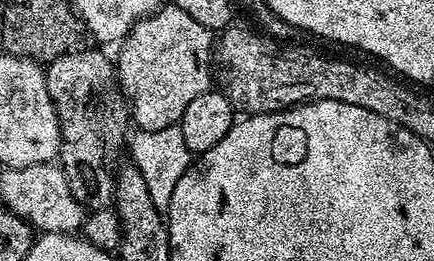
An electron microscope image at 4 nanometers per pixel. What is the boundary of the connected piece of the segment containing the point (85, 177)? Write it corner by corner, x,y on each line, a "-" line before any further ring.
98,47
95,48
87,48
84,50
84,52
79,52
80,50
69,51
61,58
57,58
56,60
51,61
51,63
46,65
45,68
47,73
47,89
49,90
49,98
53,102
55,113
59,119
59,134
61,139
59,142
59,154
57,160
63,169
65,178
69,182
69,190
73,190
73,198
77,198
77,202
82,204
84,209
90,210
91,212
96,212
102,208
112,207
113,201
115,199
115,173
117,171
117,163
115,164
115,162
117,160
119,151
121,151
122,148
124,151
125,145
129,140
129,131
127,132
127,124
129,128
129,105
122,91
120,91
120,89
117,87
116,65
113,63
112,57
110,60
110,58
107,57
105,53
98,52
98,50
103,50
100,50

